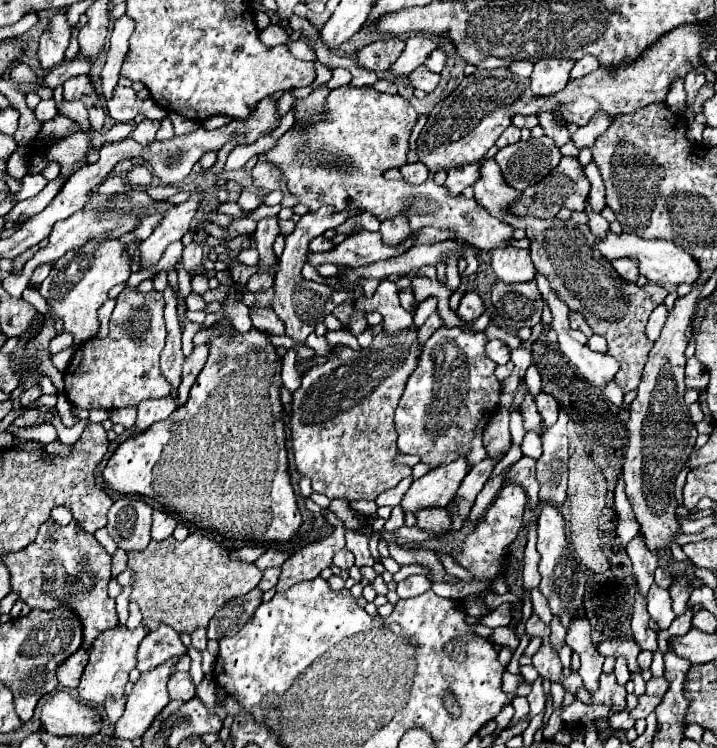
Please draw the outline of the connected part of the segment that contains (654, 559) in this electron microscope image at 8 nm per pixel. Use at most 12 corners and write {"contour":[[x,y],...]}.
{"contour":[[636,536],[626,546],[634,564],[638,590],[654,582],[658,556]]}

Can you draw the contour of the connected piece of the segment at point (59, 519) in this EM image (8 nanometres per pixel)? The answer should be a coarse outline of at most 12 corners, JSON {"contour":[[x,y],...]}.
{"contour":[[65,506],[54,507],[50,516],[63,526],[73,519]]}

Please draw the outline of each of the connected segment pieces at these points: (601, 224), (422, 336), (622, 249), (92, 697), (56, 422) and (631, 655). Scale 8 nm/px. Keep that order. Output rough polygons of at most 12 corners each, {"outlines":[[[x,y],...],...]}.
{"outlines":[[[590,212],[590,230],[596,238],[604,238],[610,232],[610,224],[600,216]],[[438,312],[418,330],[418,342],[424,344],[440,326]],[[598,240],[606,260],[636,258],[650,282],[692,284],[700,266],[670,240]],[[116,626],[88,650],[80,698],[122,698],[148,630]],[[53,414],[52,424],[59,440],[73,445],[80,438],[89,420],[82,419],[69,428],[58,415]],[[628,636],[598,644],[602,656],[624,656],[630,672],[641,672],[640,646]]]}

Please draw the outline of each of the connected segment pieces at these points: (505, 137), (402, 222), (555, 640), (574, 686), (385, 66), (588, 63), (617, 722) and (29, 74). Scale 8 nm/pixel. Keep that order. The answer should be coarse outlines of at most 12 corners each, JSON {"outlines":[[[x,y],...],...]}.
{"outlines":[[[510,126],[496,140],[498,148],[516,144],[520,128]],[[406,212],[384,220],[380,232],[392,246],[412,232]],[[558,616],[550,623],[550,642],[558,652],[567,632]],[[556,674],[554,682],[560,682],[566,692],[578,694],[582,678],[578,674]],[[400,38],[364,46],[356,60],[372,72],[390,70],[402,54]],[[584,56],[574,64],[570,78],[582,76],[596,70],[592,56]],[[628,712],[614,714],[608,718],[610,727],[628,730],[634,726],[634,720]],[[14,64],[8,76],[14,82],[38,82],[28,66]]]}

